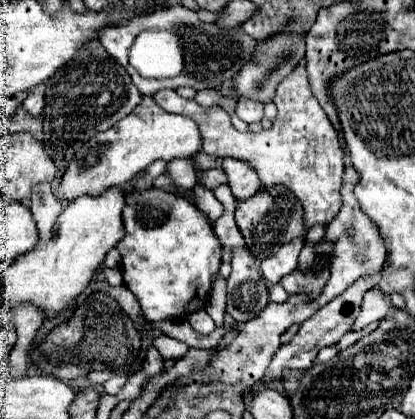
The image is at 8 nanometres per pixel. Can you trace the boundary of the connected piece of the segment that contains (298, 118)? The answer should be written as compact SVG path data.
M295 67L279 85L273 103L279 113L273 123L273 129L261 133L241 133L231 125L229 115L221 107L199 107L193 99L183 99L175 91L165 89L153 95L155 101L167 113L179 113L185 117L197 117L201 135L203 135L203 151L215 157L235 157L251 163L259 173L263 187L283 185L301 199L305 207L305 227L311 225L327 225L341 209L341 177L343 177L343 151L339 147L337 131L333 129L329 117L323 107L315 99L309 87L305 67Z

